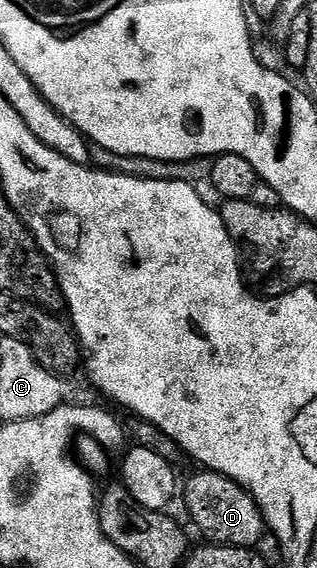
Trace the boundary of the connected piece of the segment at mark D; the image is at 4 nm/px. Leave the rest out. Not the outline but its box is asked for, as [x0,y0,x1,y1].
[183,471,267,549]

